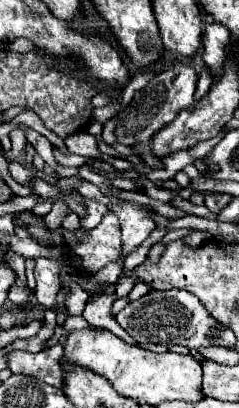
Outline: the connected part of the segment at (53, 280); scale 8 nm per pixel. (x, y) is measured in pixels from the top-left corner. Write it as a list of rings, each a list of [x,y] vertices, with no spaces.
[[[37,258],[35,260],[35,280],[37,280],[37,302],[41,308],[51,310],[57,306],[57,292],[61,290],[59,284],[59,272],[63,264],[51,258]]]

